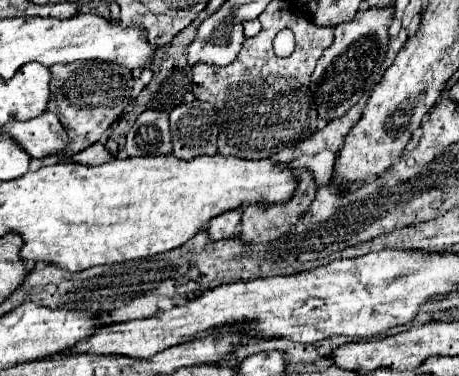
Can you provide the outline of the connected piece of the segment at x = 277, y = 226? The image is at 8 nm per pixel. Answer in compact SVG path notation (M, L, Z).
M295 168L293 170L299 186L295 188L293 196L283 202L283 204L269 204L269 206L261 206L261 204L255 204L255 206L245 206L243 210L243 220L241 220L241 232L239 232L239 238L245 242L245 244L263 244L263 242L269 242L269 240L277 240L279 236L283 236L295 222L297 218L309 208L309 204L313 202L315 198L315 192L317 192L317 184L315 184L315 176L311 170L307 168Z

